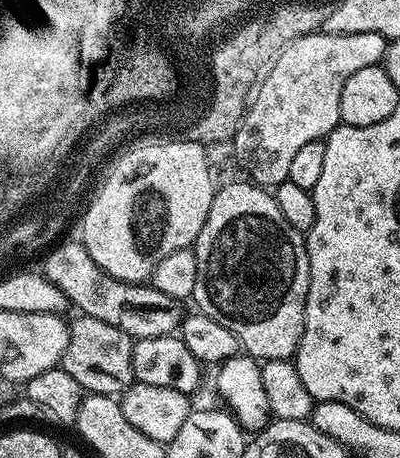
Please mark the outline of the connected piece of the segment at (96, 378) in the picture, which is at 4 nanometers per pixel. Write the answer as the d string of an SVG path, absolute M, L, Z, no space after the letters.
M80 315L71 320L68 328L68 344L59 366L63 367L74 381L78 381L81 392L94 395L119 396L135 380L134 340L123 329L114 329L114 325L106 325L106 321L98 321L98 317Z

